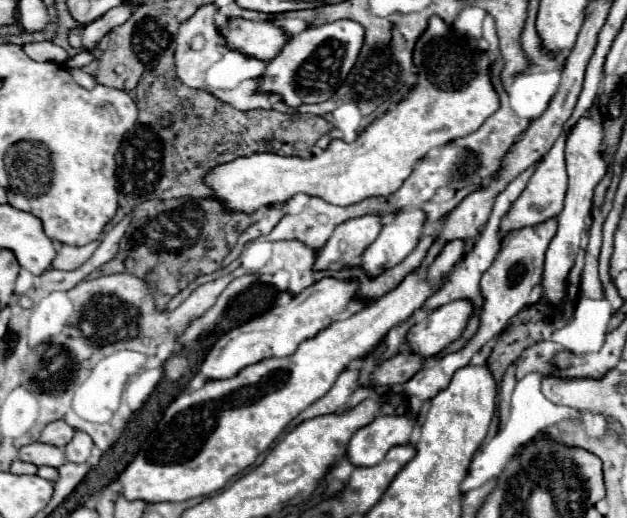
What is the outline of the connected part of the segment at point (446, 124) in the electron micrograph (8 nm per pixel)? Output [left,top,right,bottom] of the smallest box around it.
[203,17,499,213]

